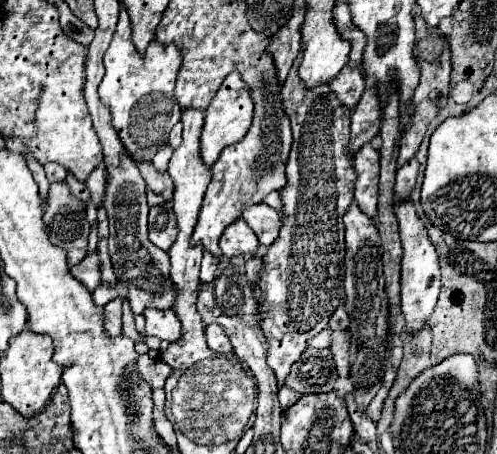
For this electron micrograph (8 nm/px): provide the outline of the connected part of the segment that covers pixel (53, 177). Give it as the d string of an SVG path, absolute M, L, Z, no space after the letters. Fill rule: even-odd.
M46 163L44 171L46 171L46 177L48 177L50 183L66 179L66 169L62 165L58 165L58 163Z

